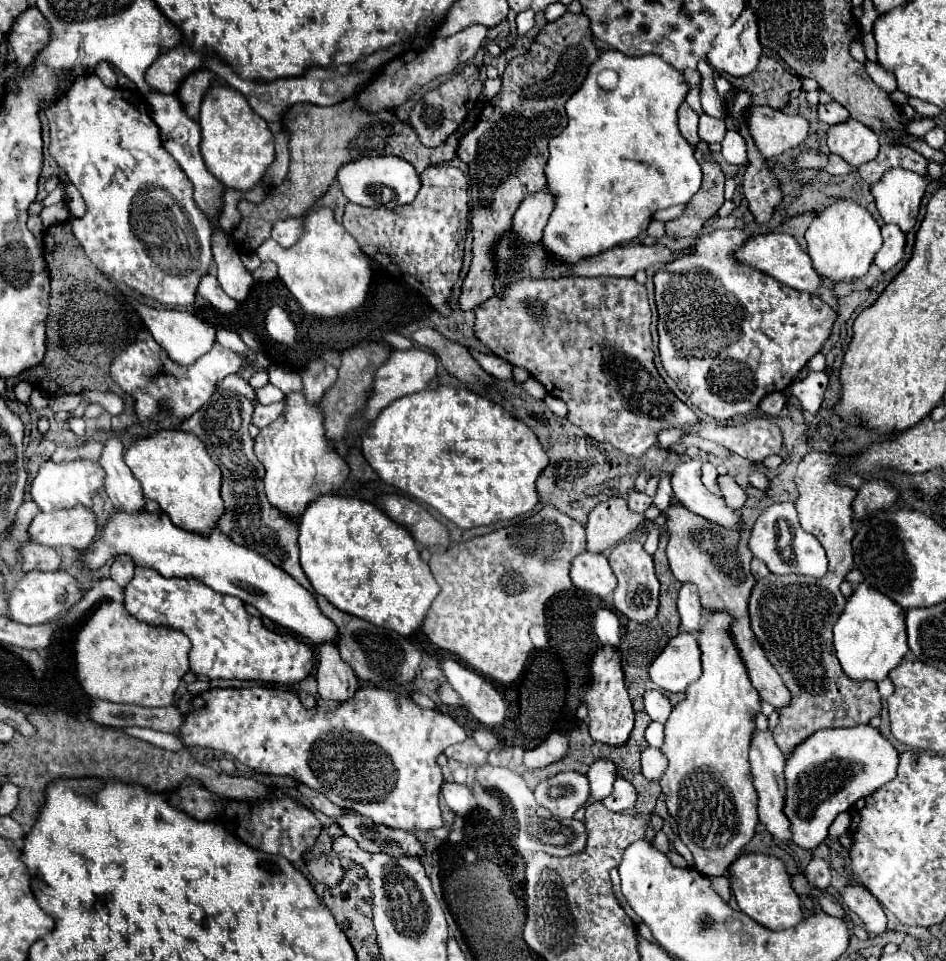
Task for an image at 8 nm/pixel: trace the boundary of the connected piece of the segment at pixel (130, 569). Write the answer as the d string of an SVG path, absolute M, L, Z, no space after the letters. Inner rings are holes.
M118 555L110 567L110 577L120 585L124 587L130 577L134 575L134 559L128 557L128 555Z

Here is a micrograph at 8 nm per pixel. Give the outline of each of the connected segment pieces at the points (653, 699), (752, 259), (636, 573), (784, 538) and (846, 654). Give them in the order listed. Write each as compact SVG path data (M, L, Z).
M646 691L644 693L644 709L652 721L664 723L672 711L672 705L670 705L668 697L662 695L660 691Z
M768 233L768 235L756 235L756 237L750 237L750 241L746 241L742 247L738 247L734 253L732 253L734 259L738 259L738 263L742 265L750 265L770 277L774 277L776 281L792 287L792 289L798 289L798 291L808 291L808 293L814 293L816 287L818 287L818 281L822 279L814 267L812 267L812 261L810 257L806 255L806 251L800 249L800 245L796 243L794 237L786 235L786 233Z
M624 541L612 549L612 553L608 555L608 561L618 579L618 585L614 589L614 607L622 615L638 623L652 621L658 613L658 597L660 597L660 581L654 573L652 555L644 551L640 541Z
M774 503L762 511L756 519L752 535L750 535L750 551L756 559L764 561L768 569L776 575L810 575L810 577L824 577L828 573L828 557L822 549L820 541L802 529L798 523L794 503Z
M860 583L834 625L834 649L844 673L850 679L874 683L884 681L890 669L894 669L908 653L902 607L888 597L882 597L882 593L870 589L866 583Z

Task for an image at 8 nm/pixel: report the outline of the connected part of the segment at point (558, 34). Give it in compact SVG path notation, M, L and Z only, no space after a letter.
M566 13L558 21L548 23L532 43L530 51L526 55L514 57L506 65L506 71L502 75L502 91L492 101L488 101L476 127L462 137L458 147L458 157L470 167L470 205L472 205L470 223L472 223L474 241L472 241L472 265L460 293L460 309L470 311L494 295L496 245L498 241L502 241L504 233L512 227L512 215L516 213L518 205L530 193L542 191L546 187L544 167L548 161L548 141L566 129L568 117L564 103L570 99L570 95L574 95L582 87L590 65L598 57L600 51L592 39L590 19L584 13L578 15Z

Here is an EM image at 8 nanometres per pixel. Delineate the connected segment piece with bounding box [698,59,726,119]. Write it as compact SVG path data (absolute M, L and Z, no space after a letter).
M704 59L698 63L698 71L702 77L702 81L700 81L700 103L704 113L718 119L724 119L726 101L714 89L714 71L710 69L710 65Z

